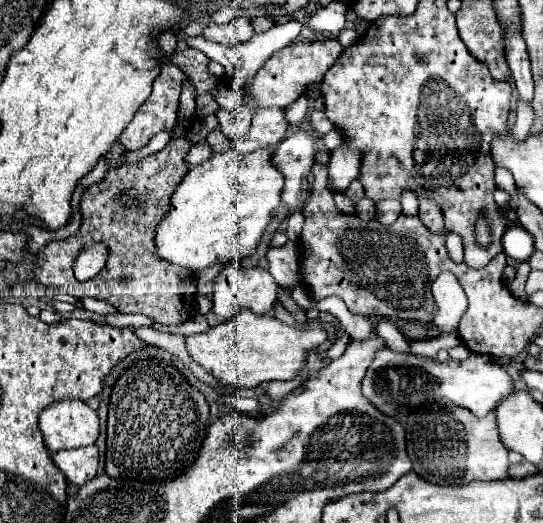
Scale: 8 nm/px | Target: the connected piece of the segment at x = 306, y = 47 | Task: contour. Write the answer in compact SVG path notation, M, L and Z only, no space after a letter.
M324 37L314 43L288 45L288 47L280 49L278 53L274 53L272 57L268 57L264 61L264 65L258 69L258 73L254 75L252 83L246 85L246 95L242 97L240 105L232 111L218 109L216 117L218 117L218 125L220 125L222 133L228 139L244 139L250 129L250 121L258 109L268 109L268 107L286 109L288 105L292 105L304 93L304 89L308 85L320 83L324 79L328 67L332 67L332 63L336 63L340 53L342 53L342 45L338 43L338 39Z

